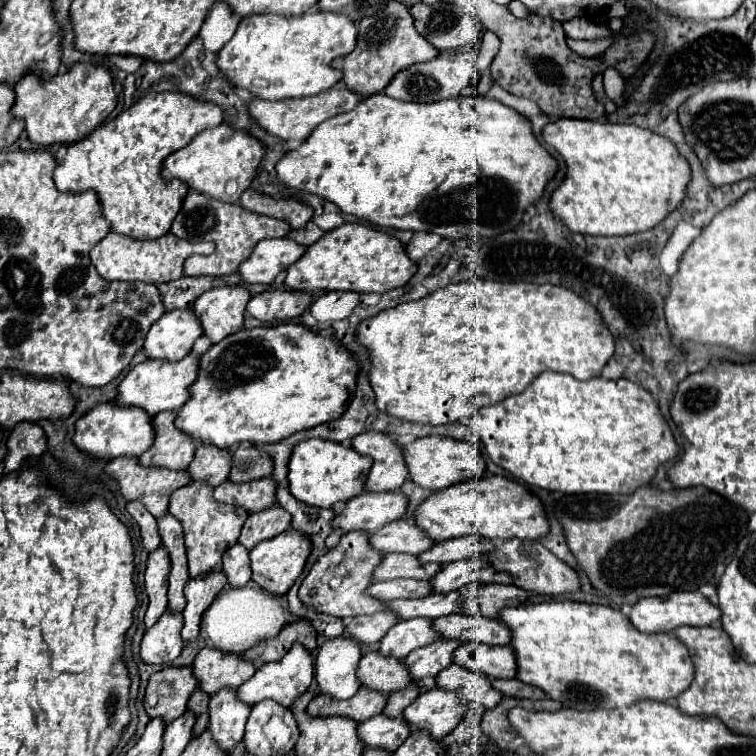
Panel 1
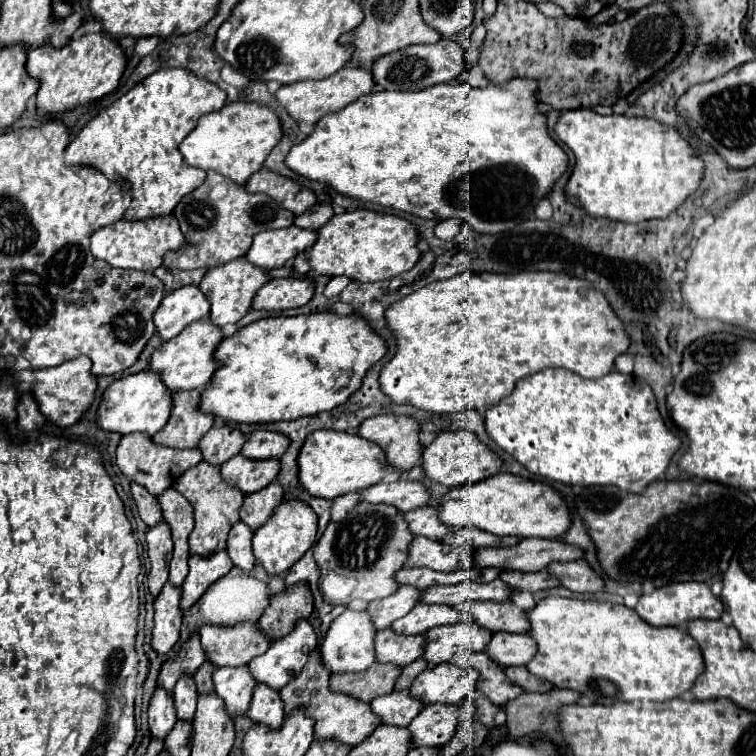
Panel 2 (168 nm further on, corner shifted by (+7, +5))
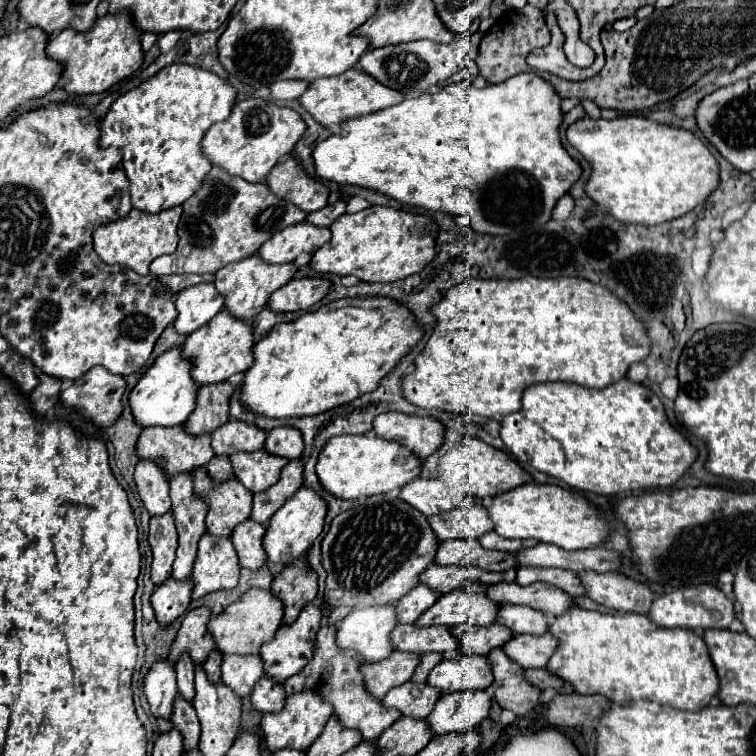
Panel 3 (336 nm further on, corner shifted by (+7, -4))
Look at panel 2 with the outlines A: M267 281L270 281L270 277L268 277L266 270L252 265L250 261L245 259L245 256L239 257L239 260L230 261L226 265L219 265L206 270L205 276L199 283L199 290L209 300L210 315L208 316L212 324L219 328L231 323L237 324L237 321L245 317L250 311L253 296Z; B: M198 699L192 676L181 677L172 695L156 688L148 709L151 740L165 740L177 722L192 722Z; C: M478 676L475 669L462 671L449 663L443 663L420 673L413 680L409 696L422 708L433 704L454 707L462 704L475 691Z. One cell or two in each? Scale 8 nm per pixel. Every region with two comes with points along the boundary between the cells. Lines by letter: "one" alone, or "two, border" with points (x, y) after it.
A: one
B: two, border (172, 695), (171, 699), (175, 718), (178, 721)
C: one

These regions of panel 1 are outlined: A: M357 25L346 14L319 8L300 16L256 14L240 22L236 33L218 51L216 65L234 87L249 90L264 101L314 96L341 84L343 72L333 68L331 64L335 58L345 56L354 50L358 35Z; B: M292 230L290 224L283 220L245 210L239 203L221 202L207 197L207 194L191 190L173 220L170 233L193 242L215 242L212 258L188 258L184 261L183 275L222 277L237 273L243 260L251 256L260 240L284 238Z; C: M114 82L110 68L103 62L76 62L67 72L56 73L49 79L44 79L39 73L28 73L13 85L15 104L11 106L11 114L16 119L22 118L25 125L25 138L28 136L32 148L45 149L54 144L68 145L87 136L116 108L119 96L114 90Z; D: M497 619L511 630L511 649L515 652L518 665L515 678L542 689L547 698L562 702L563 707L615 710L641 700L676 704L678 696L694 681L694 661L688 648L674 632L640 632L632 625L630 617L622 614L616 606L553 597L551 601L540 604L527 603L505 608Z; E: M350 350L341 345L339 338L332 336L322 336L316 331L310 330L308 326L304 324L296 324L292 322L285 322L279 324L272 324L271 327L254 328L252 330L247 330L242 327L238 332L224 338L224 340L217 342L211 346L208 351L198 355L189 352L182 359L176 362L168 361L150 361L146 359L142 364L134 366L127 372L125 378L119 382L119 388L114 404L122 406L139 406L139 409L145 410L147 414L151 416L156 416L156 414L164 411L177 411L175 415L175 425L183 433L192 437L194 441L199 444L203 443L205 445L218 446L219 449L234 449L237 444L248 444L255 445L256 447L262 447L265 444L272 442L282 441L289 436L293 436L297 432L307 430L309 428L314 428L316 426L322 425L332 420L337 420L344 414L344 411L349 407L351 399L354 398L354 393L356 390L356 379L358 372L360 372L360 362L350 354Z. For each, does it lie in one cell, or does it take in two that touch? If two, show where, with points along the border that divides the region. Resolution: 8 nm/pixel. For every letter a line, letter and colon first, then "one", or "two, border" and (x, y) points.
A: one
B: one
C: one
D: one
E: two, border (201, 356), (198, 362), (197, 377), (189, 386), (189, 397), (179, 408), (179, 411)

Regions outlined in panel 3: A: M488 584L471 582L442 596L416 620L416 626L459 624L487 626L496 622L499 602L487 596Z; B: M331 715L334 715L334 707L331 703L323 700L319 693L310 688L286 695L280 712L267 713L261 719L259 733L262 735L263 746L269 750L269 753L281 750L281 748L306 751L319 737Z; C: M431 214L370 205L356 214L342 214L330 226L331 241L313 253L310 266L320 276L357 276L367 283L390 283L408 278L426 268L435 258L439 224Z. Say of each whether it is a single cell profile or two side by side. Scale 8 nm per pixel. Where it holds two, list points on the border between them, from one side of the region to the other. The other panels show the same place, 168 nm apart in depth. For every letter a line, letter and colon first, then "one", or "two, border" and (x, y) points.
A: one
B: one
C: one

